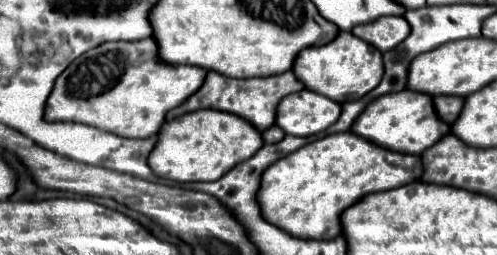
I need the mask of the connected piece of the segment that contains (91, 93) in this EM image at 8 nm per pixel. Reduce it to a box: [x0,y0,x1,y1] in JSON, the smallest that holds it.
[45,36,207,138]

